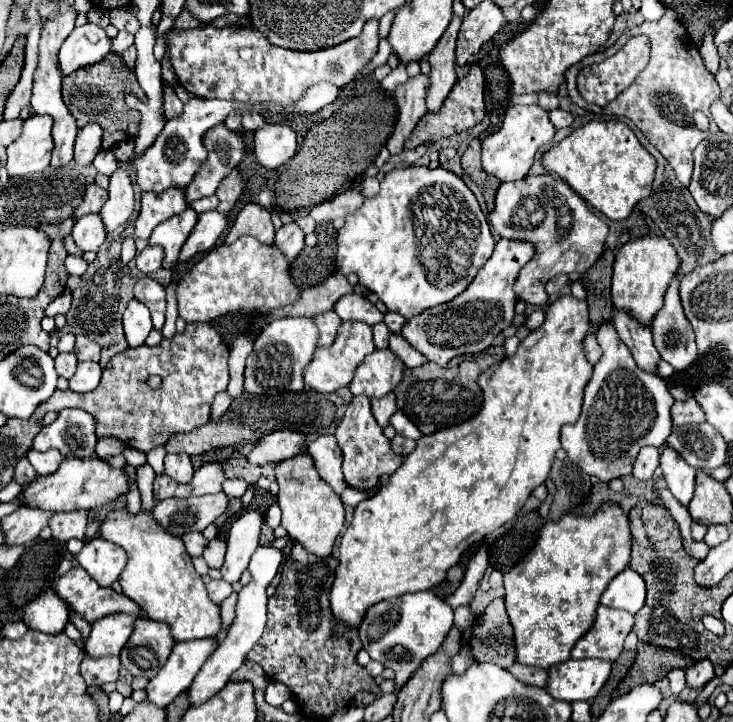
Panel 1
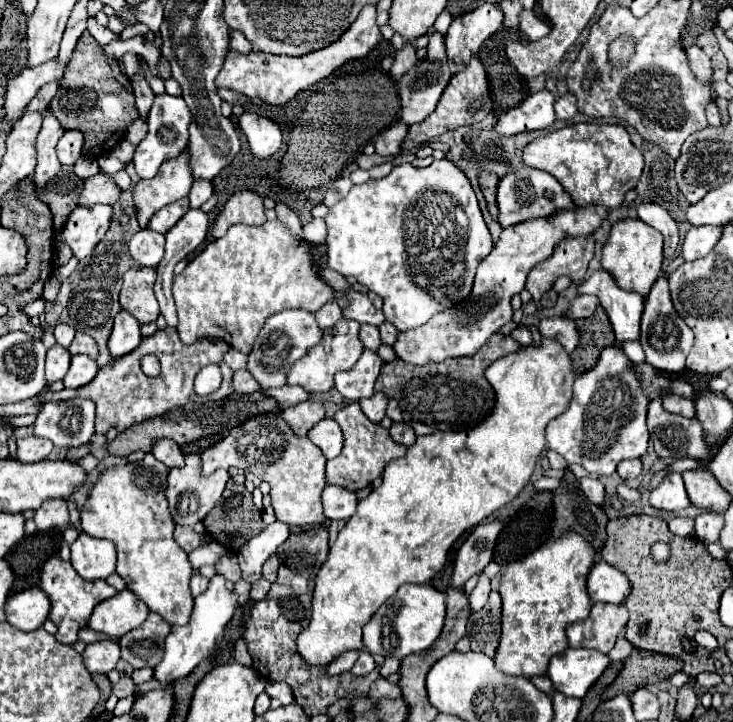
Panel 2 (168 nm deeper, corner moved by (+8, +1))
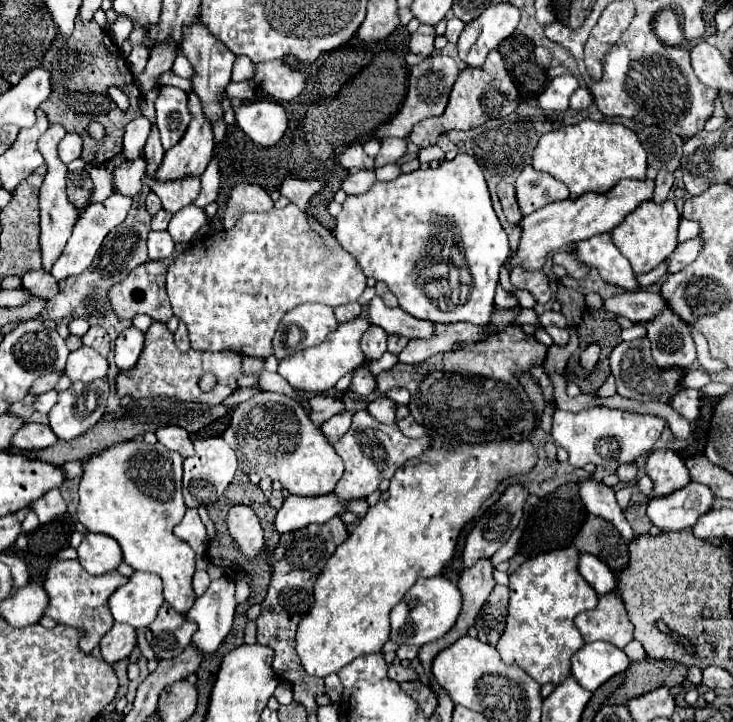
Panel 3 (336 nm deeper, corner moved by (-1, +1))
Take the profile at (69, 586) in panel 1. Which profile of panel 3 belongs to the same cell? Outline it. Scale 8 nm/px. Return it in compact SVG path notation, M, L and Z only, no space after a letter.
M73 559L73 561L53 561L47 569L47 579L43 583L45 591L49 593L49 605L45 609L45 615L49 615L55 623L83 627L85 637L81 639L79 647L81 647L83 653L89 655L99 645L103 635L113 627L115 619L109 611L107 601L115 593L115 589L125 585L125 583L127 583L127 579L119 571L111 571L111 573L99 575L99 577L93 577L77 563L77 559Z

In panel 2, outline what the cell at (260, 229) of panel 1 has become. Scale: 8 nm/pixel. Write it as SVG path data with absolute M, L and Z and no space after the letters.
M238 191L234 193L212 227L212 235L222 237L230 225L246 223L250 227L260 227L266 221L262 199L254 191Z

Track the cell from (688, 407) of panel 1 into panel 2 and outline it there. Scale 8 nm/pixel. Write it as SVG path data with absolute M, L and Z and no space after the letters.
M668 395L668 397L664 397L662 403L664 403L664 409L668 413L676 413L676 415L684 415L684 417L694 417L696 415L692 399L678 397L678 395Z

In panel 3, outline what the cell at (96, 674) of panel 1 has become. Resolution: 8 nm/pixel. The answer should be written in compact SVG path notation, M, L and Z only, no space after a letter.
M115 623L111 627L111 631L101 639L99 649L103 653L103 659L113 665L113 663L129 657L129 653L133 651L135 645L137 645L135 627L129 627L127 623Z

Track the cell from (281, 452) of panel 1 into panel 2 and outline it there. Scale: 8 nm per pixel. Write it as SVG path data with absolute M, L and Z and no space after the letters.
M302 401L294 407L288 407L280 413L282 419L288 423L288 427L294 431L296 437L306 437L306 433L324 419L324 405L314 401Z

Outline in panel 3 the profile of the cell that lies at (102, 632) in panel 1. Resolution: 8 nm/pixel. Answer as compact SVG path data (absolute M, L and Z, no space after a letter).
M135 571L129 581L119 587L109 599L115 621L129 623L135 629L145 629L157 617L161 605L161 577L147 571Z

